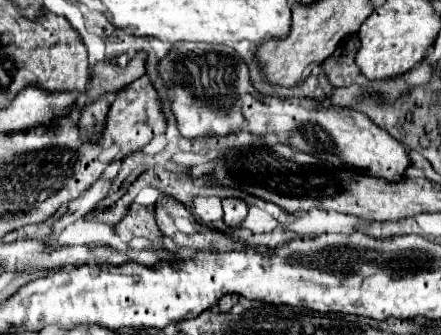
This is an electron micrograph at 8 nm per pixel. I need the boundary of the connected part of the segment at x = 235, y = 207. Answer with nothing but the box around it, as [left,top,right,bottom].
[222,198,248,228]

